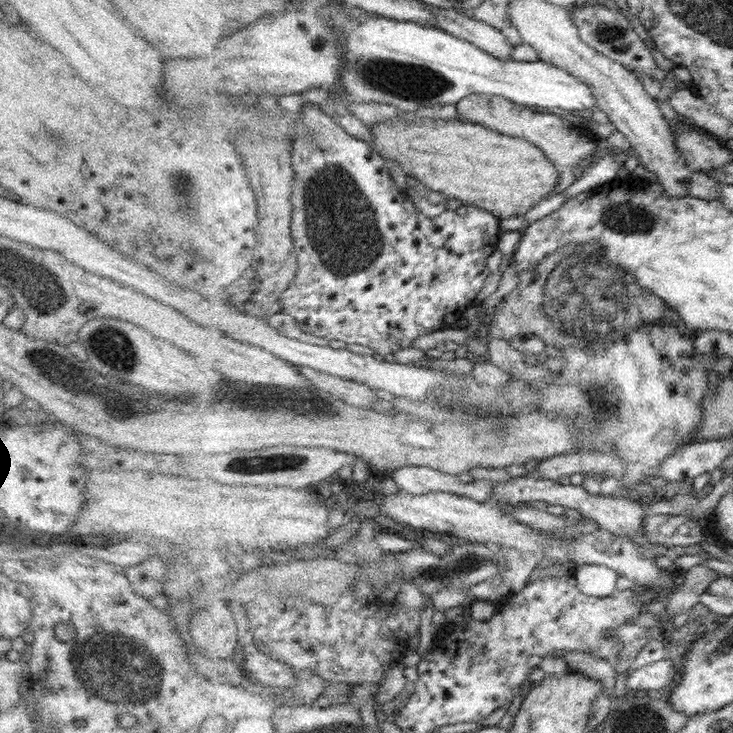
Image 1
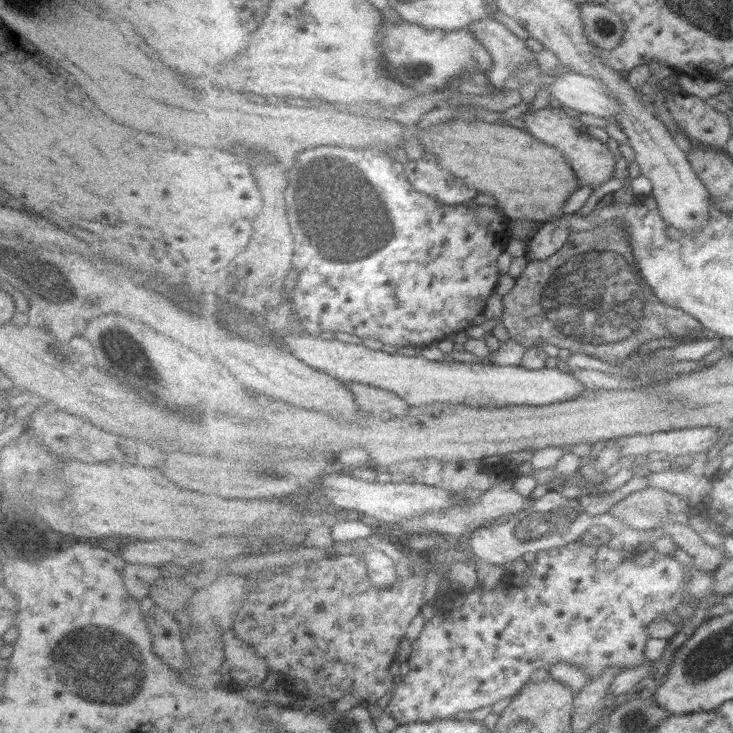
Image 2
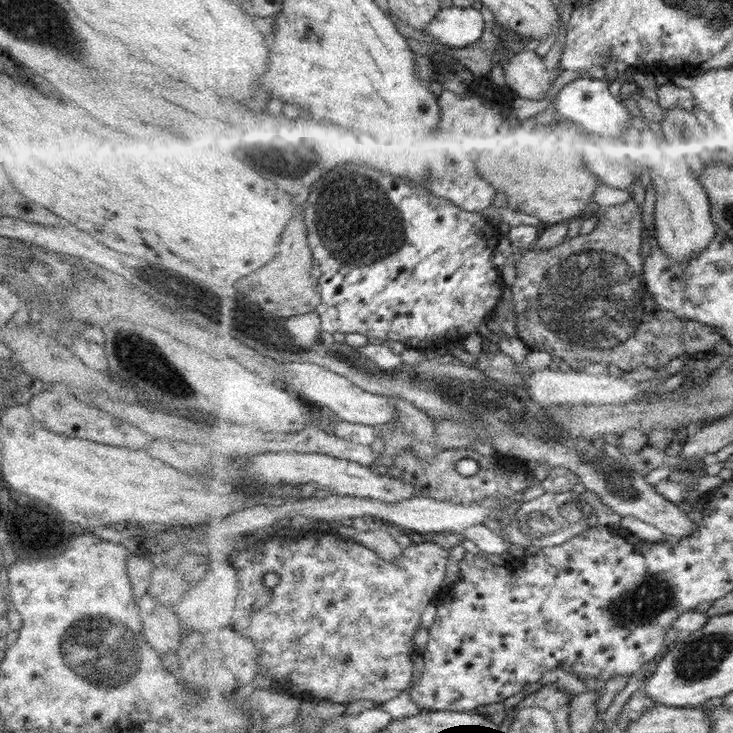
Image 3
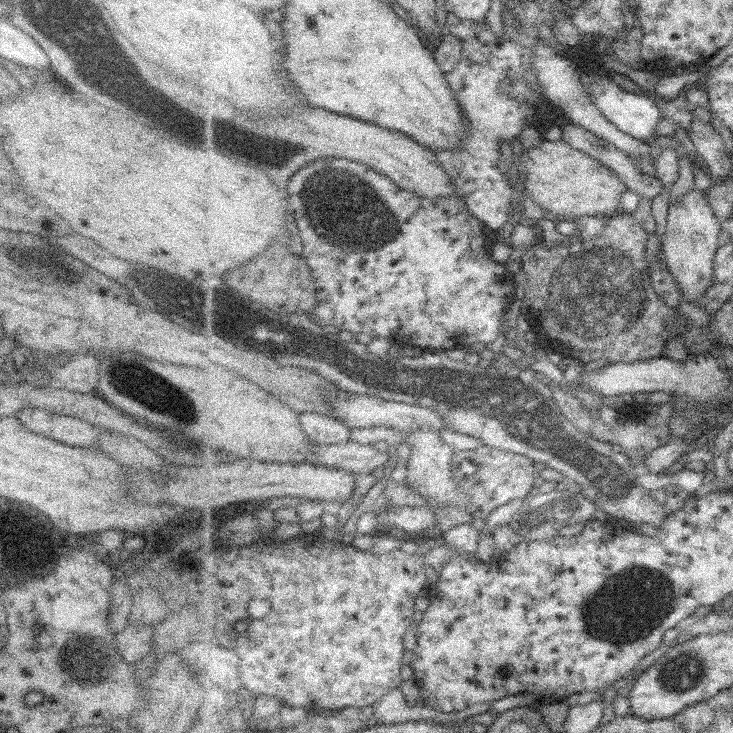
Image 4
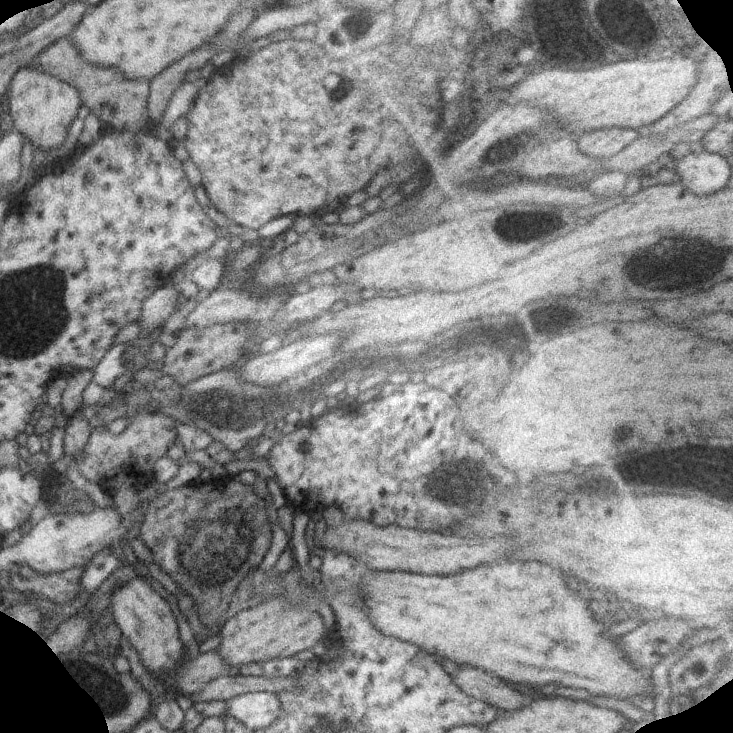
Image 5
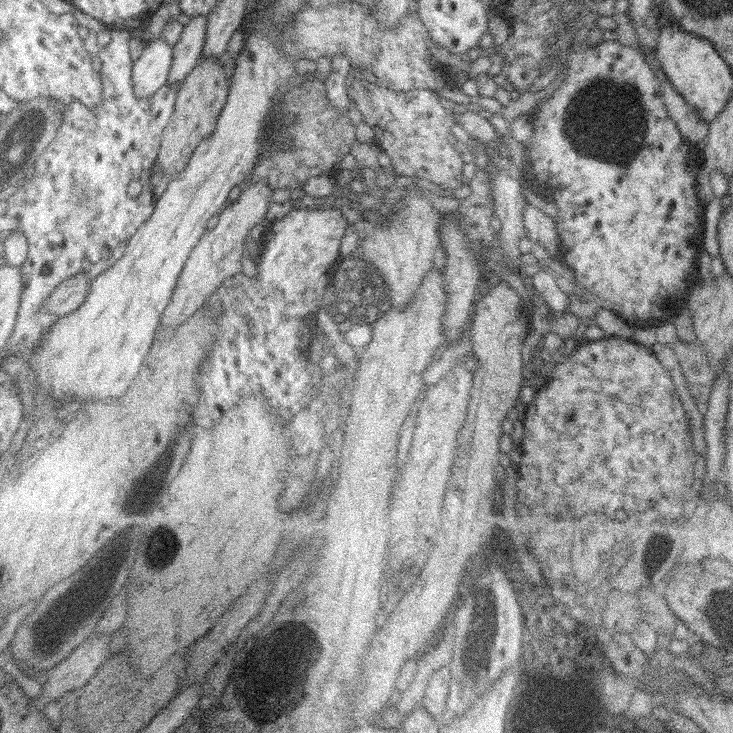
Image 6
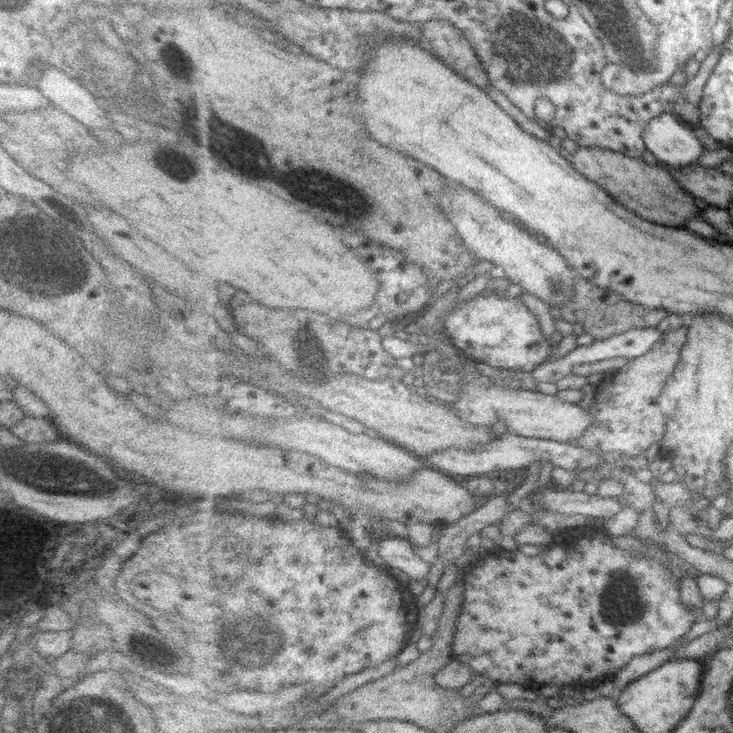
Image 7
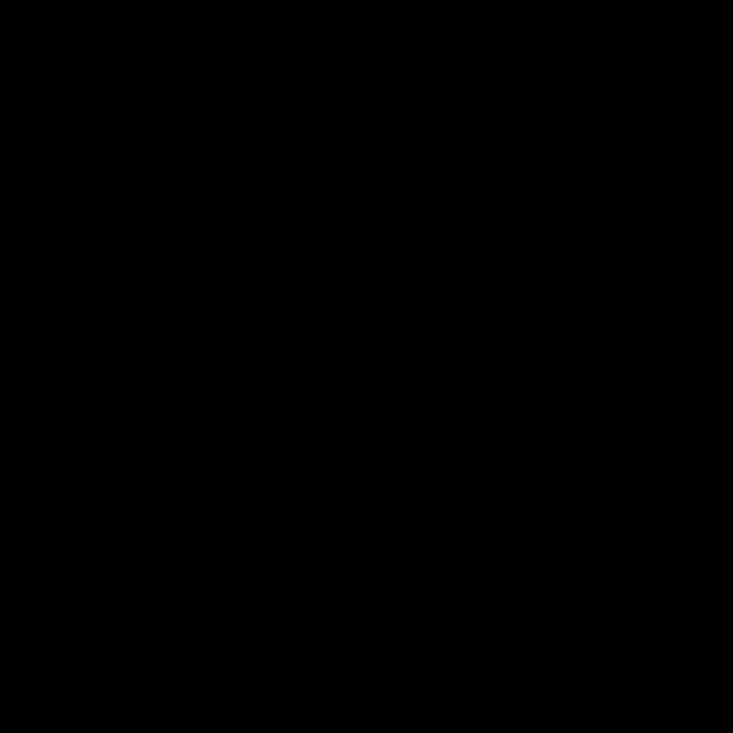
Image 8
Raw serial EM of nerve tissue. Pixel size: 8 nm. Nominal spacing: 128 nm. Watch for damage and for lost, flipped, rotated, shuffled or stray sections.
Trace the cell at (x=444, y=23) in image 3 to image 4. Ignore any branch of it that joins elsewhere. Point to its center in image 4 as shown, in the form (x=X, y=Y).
(x=469, y=2)

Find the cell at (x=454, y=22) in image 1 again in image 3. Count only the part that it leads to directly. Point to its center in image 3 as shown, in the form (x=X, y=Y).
(x=524, y=71)

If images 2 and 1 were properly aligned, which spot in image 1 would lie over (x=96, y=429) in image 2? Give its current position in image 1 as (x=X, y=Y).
(x=80, y=432)

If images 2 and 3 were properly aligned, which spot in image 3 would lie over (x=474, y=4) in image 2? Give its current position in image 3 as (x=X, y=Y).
(x=473, y=21)

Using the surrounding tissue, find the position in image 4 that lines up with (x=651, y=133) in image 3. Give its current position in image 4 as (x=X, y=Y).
(x=667, y=126)

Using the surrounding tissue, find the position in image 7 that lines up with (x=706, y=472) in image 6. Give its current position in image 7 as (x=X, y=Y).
(x=276, y=724)

